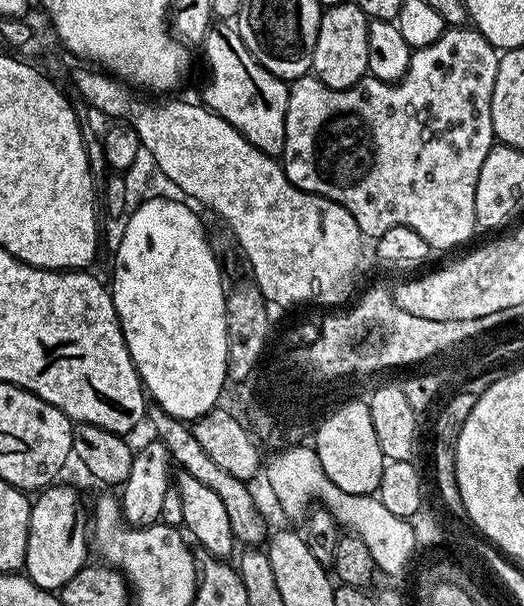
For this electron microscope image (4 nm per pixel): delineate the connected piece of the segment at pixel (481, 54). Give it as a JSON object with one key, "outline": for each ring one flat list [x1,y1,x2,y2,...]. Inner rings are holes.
{"outline":[[472,26,449,27,440,37,425,48,413,51,410,66,406,74,398,81,379,80,365,75,354,86,349,88,331,88,322,83,314,74,299,76,291,81,286,106,286,134,284,135,284,151,282,167,288,181,304,192,312,192,316,196,325,196,344,209,356,220,361,233,365,237,375,238,386,234,394,226,406,226,414,230,414,234,422,234,428,245,434,250,440,248,456,248,471,238,477,231,476,215,474,214,474,190,478,186,478,170,482,170,482,162,486,162,486,154,490,154,494,143,494,126,490,106,494,94,494,78,498,78,498,66,501,53,493,48,489,40]]}

